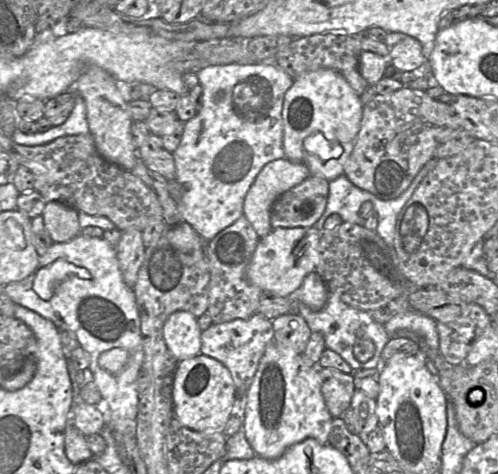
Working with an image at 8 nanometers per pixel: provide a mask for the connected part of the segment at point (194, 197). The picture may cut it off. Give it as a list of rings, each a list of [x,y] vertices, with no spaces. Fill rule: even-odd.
[[[275,62],[209,65],[196,74],[203,88],[203,105],[195,117],[184,122],[180,145],[173,152],[176,181],[182,186],[182,198],[177,208],[182,221],[189,223],[203,239],[210,241],[243,215],[245,196],[263,167],[273,160],[286,157],[282,109],[285,93],[295,79]],[[219,90],[225,91],[225,97],[218,103],[215,102],[215,94]]]

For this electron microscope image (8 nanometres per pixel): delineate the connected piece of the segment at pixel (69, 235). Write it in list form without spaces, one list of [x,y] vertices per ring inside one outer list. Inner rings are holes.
[[[48,202],[41,215],[53,243],[68,242],[81,233],[78,211],[65,203]]]

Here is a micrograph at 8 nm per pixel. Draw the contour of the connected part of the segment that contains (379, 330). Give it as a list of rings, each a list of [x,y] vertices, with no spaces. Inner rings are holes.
[[[333,292],[328,293],[325,307],[319,311],[313,311],[299,300],[291,300],[296,305],[296,311],[307,322],[310,330],[323,335],[325,346],[338,353],[352,368],[353,371],[359,369],[377,368],[380,371],[381,353],[390,339],[384,325],[380,324],[371,317],[368,311],[354,308],[344,303],[338,295]],[[363,330],[375,345],[374,356],[367,362],[359,362],[353,354],[354,345],[357,340],[357,331]]]

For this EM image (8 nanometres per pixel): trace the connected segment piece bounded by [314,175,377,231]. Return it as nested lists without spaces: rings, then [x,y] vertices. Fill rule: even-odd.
[[[340,175],[329,181],[326,209],[314,226],[324,231],[325,221],[333,213],[339,214],[343,221],[363,226],[365,219],[359,216],[358,211],[362,203],[373,202],[373,198],[377,197],[355,186],[345,175]]]

